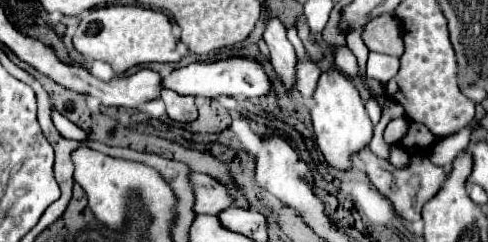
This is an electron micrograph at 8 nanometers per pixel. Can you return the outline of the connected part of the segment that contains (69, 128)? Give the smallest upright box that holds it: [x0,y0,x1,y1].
[52,108,86,142]

